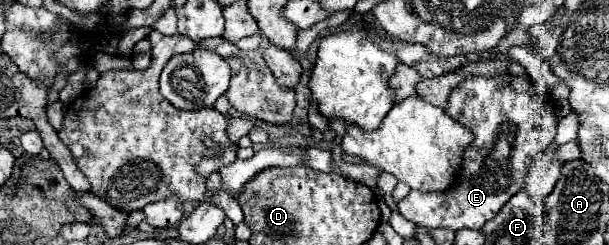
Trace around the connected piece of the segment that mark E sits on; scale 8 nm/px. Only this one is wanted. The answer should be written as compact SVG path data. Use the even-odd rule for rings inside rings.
M469 75L463 79L449 95L449 103L445 107L445 113L459 121L461 125L469 127L475 133L475 141L467 147L463 153L463 167L459 171L457 183L443 193L423 193L423 191L411 191L403 201L397 203L403 217L413 221L415 225L433 229L433 227L445 227L445 229L481 229L489 219L497 215L497 211L525 185L525 173L533 157L547 149L549 143L555 139L557 123L555 123L555 107L553 103L533 85L527 77L517 75Z

